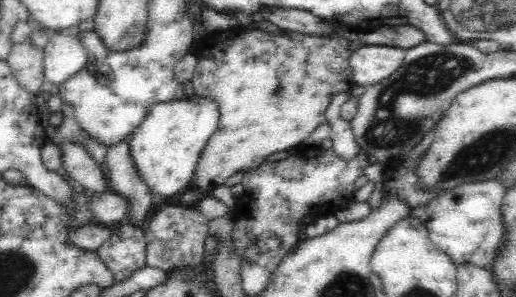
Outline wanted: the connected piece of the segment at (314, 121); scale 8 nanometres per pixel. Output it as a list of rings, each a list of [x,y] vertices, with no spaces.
[[[243,26],[207,32],[197,40],[193,50],[198,59],[192,78],[195,95],[213,99],[219,105],[220,120],[217,131],[202,150],[190,188],[211,196],[217,186],[225,184],[227,178],[236,172],[257,168],[269,154],[300,147],[301,142],[326,122],[325,114],[331,99],[355,86],[350,73],[350,46],[348,39],[335,33],[310,35],[286,31],[285,34],[274,34]]]

